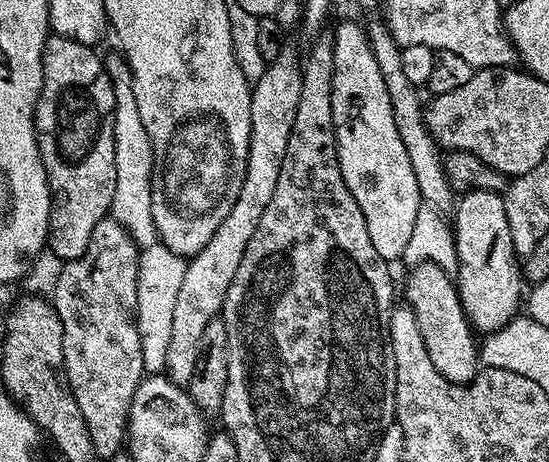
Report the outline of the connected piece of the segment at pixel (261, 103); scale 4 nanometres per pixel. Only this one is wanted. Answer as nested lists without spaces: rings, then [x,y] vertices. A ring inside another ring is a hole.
[[[293,45],[286,46],[285,51],[279,53],[279,57],[275,57],[275,61],[268,64],[265,72],[252,84],[251,141],[245,180],[239,189],[239,197],[231,213],[223,217],[219,229],[215,229],[211,241],[207,241],[207,245],[203,245],[203,249],[199,249],[199,253],[188,260],[189,268],[187,273],[183,273],[183,285],[175,301],[171,342],[167,345],[164,370],[177,383],[187,385],[191,381],[201,353],[203,331],[213,318],[220,316],[231,277],[235,277],[235,269],[239,269],[239,261],[243,261],[247,241],[251,241],[251,233],[255,233],[255,225],[259,225],[263,209],[267,209],[271,193],[275,193],[275,181],[279,181],[279,169],[287,153],[287,137],[291,137],[291,125],[295,125],[300,88],[301,67],[299,59],[297,63],[297,51]]]

